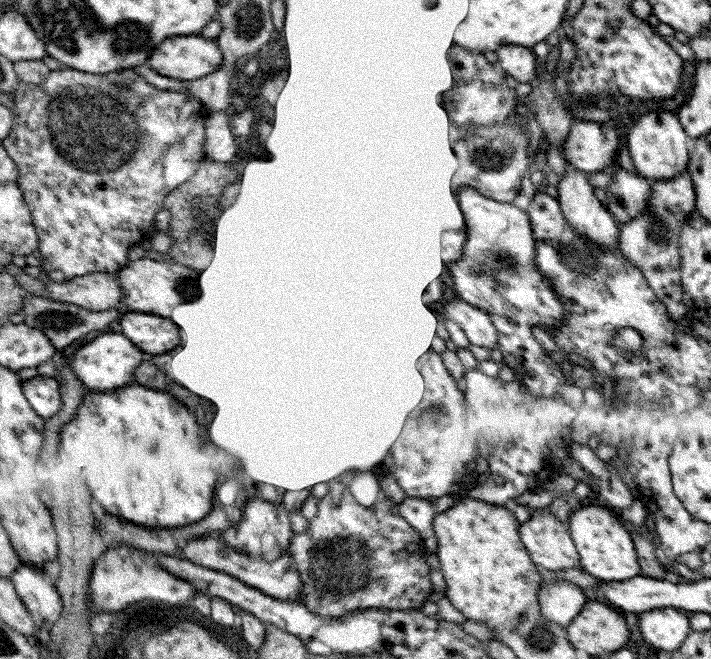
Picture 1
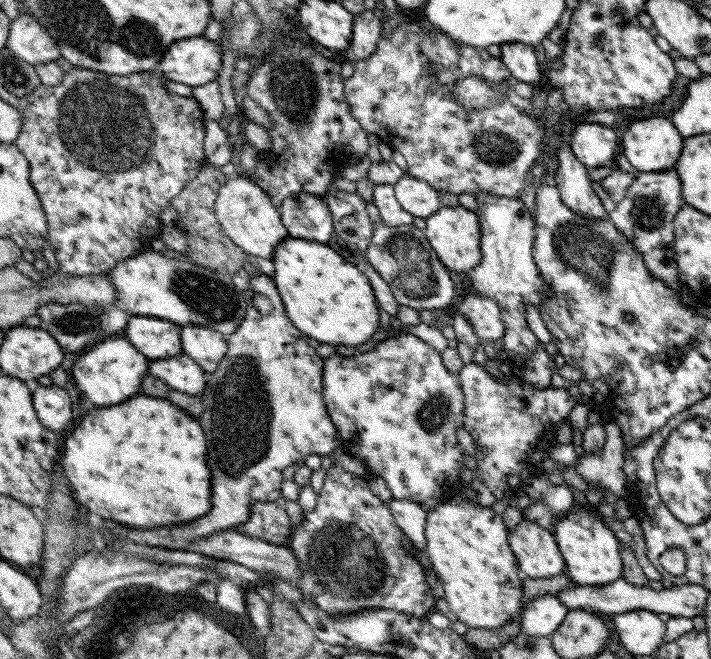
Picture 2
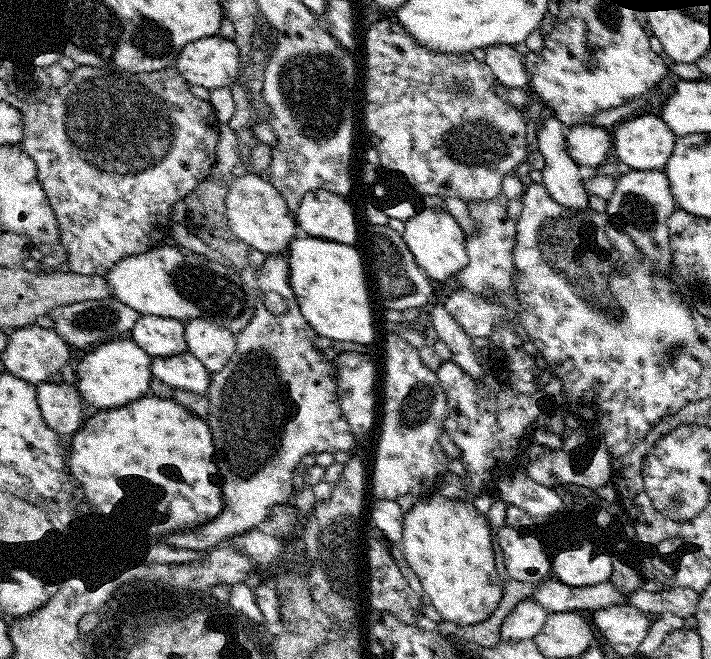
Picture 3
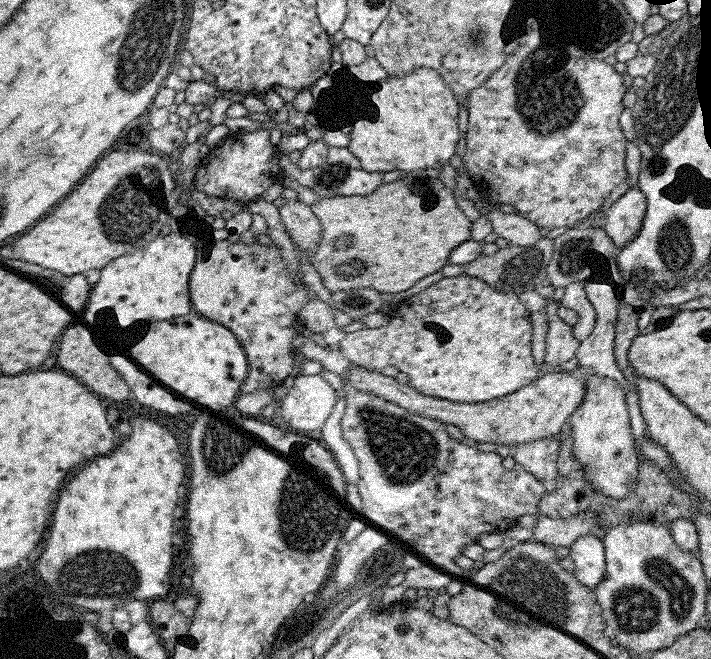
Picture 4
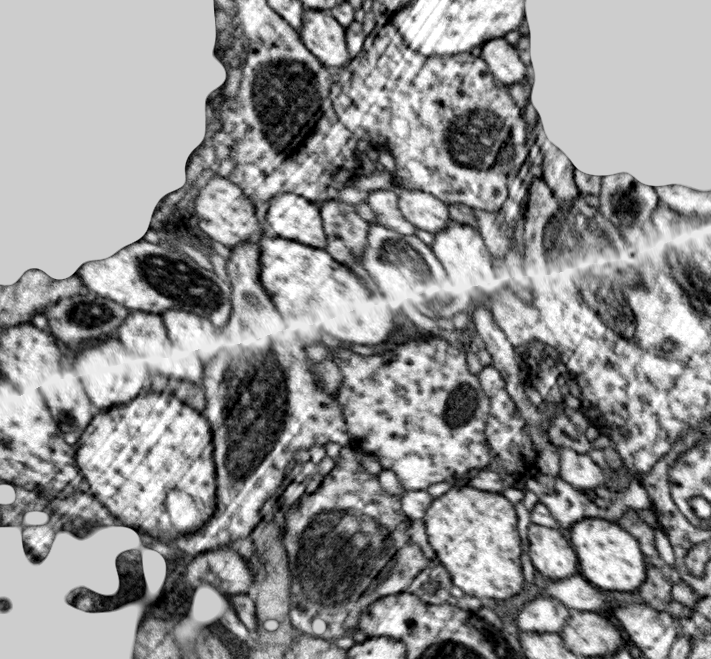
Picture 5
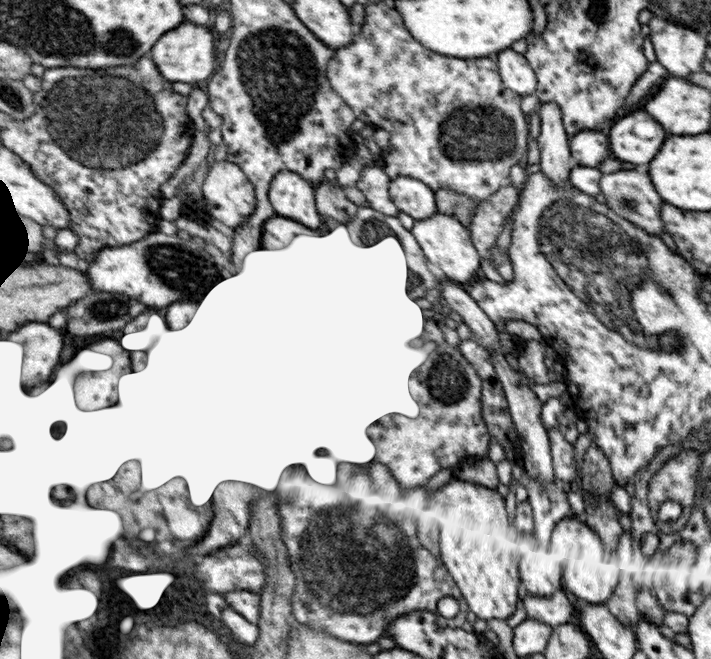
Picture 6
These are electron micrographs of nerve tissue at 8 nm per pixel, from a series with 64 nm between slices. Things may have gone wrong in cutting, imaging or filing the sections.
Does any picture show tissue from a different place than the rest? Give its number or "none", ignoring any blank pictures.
4

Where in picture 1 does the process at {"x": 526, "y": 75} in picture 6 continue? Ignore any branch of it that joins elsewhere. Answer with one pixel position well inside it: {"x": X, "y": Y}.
{"x": 513, "y": 60}

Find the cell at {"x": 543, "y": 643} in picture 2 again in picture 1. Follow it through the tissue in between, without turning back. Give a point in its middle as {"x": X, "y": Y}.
{"x": 491, "y": 579}

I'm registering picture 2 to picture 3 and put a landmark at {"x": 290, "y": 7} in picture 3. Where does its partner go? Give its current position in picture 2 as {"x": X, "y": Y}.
{"x": 272, "y": 7}

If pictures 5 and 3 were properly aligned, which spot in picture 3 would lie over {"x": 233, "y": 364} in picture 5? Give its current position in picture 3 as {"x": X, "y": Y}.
{"x": 236, "y": 375}

